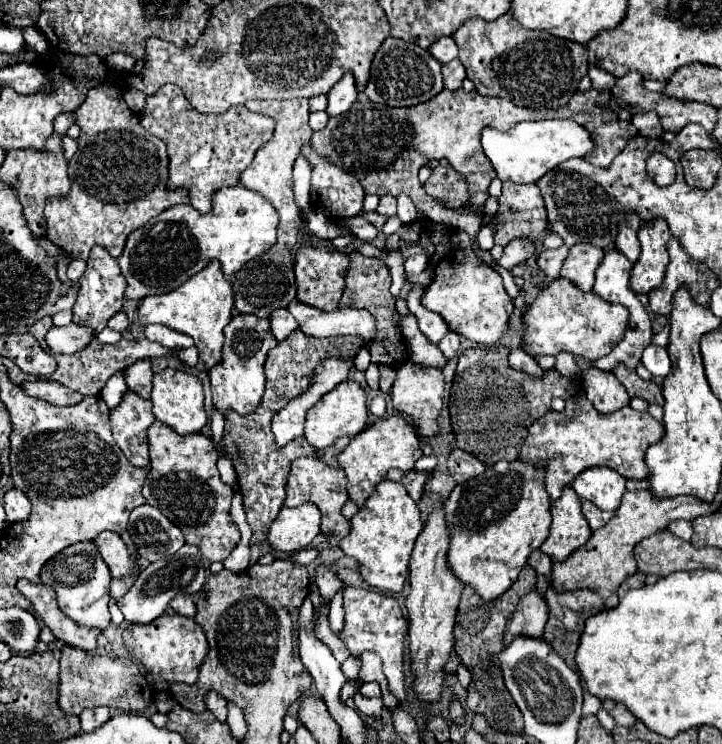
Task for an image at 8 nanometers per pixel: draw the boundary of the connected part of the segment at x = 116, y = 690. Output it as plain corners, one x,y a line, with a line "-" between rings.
61,648
61,682
57,706
65,714
81,714
85,708
107,706
119,712
143,712
153,702
153,688
143,678
139,666
129,658
91,656
81,648

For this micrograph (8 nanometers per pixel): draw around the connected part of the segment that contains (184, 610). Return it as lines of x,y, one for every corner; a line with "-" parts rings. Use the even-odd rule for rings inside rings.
179,594
177,598
173,598
171,602
171,608
181,614
181,616
187,616
187,618
193,618
197,612
195,612
195,602
193,602
193,596
191,594

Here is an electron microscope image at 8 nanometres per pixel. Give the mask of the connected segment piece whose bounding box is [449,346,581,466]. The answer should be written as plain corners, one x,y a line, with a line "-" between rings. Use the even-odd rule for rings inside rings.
467,348
457,362
457,372
449,396
449,414
457,446
471,452
475,458
493,466
499,460
513,460
519,456
521,444
529,426
551,410
553,394
569,400
581,390
581,384
569,382
557,370
549,370
545,378
537,380
523,372
513,372
507,362
509,348

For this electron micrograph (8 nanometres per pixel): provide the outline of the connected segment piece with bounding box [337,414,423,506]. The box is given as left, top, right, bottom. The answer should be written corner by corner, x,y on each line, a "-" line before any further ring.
393,414
389,418
379,418
367,430
363,430
355,438
351,438
349,446
337,456
339,466
345,470
345,476
347,476
349,498
357,506
363,506
365,500
375,492
377,484
381,480
385,480
385,474
391,468
399,468
403,472
409,472
415,468
415,462
419,460
421,454
423,454
421,440
405,416

